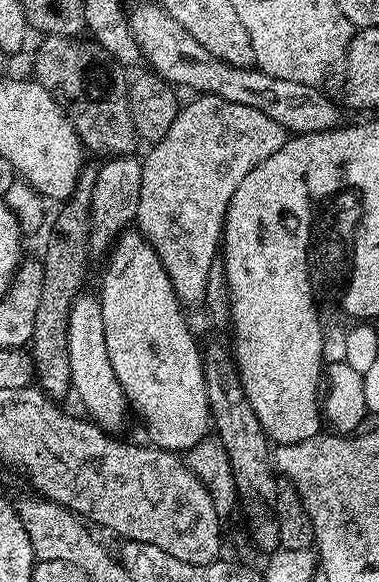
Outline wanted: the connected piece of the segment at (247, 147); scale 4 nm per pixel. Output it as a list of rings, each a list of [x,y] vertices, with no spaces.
[[[210,93],[197,95],[192,99],[194,101],[190,105],[182,104],[178,108],[175,123],[171,123],[171,131],[167,131],[167,135],[163,135],[163,139],[152,142],[150,149],[153,150],[146,157],[143,157],[141,161],[139,207],[137,208],[137,216],[135,218],[136,228],[155,247],[155,251],[159,255],[159,259],[175,287],[177,298],[181,301],[182,306],[185,307],[190,307],[189,305],[196,305],[197,307],[204,302],[208,285],[208,272],[211,270],[213,261],[218,260],[219,257],[219,246],[223,241],[223,230],[225,227],[225,212],[229,206],[231,195],[235,195],[235,190],[238,189],[239,183],[243,183],[243,179],[256,165],[263,163],[263,159],[275,155],[275,151],[279,151],[279,147],[283,147],[287,140],[287,130],[277,123],[275,119],[271,119],[271,115],[265,115],[263,111],[255,111],[255,107],[247,107],[243,103],[231,103],[227,99],[216,97]]]

